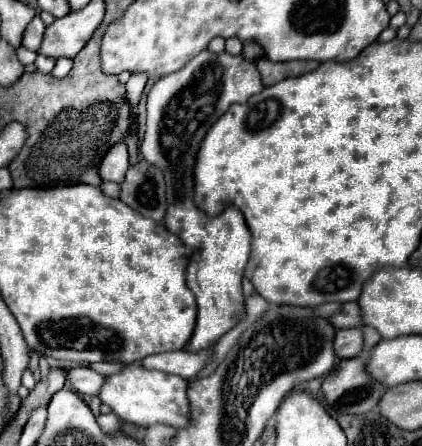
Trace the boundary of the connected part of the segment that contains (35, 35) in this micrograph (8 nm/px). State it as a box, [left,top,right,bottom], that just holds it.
[23,16,45,52]

